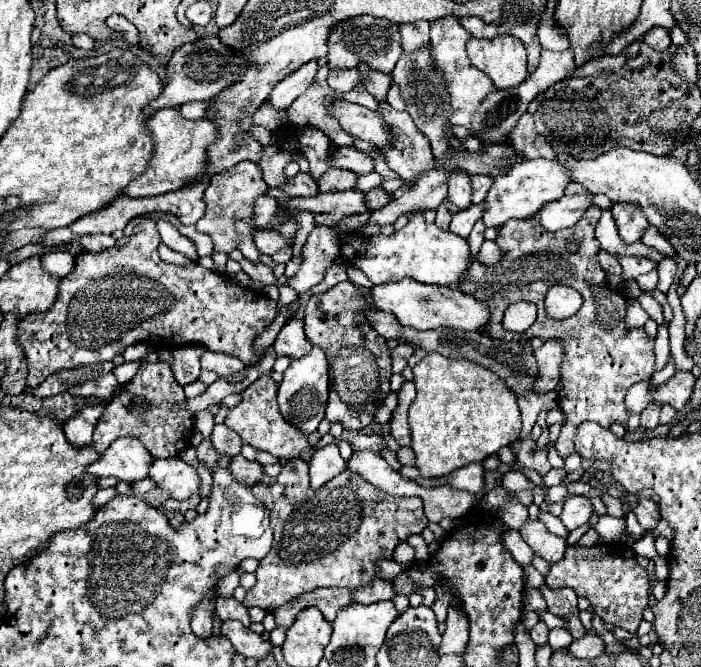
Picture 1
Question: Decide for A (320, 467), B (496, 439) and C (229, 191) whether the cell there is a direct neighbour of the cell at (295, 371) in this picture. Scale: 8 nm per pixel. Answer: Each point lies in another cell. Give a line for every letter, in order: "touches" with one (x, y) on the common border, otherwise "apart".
A: apart
B: apart
C: apart

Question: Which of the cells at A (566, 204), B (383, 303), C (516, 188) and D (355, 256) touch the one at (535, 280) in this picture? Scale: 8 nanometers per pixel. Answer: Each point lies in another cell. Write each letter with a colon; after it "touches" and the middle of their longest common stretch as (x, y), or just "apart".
A: touches (575, 223)
B: touches (480, 301)
C: touches (515, 218)
D: touches (464, 273)

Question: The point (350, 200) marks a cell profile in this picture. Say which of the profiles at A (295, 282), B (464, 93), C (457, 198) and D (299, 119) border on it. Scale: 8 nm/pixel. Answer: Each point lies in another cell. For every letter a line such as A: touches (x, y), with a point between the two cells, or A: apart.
A: touches (326, 225)
B: apart
C: apart
D: apart

